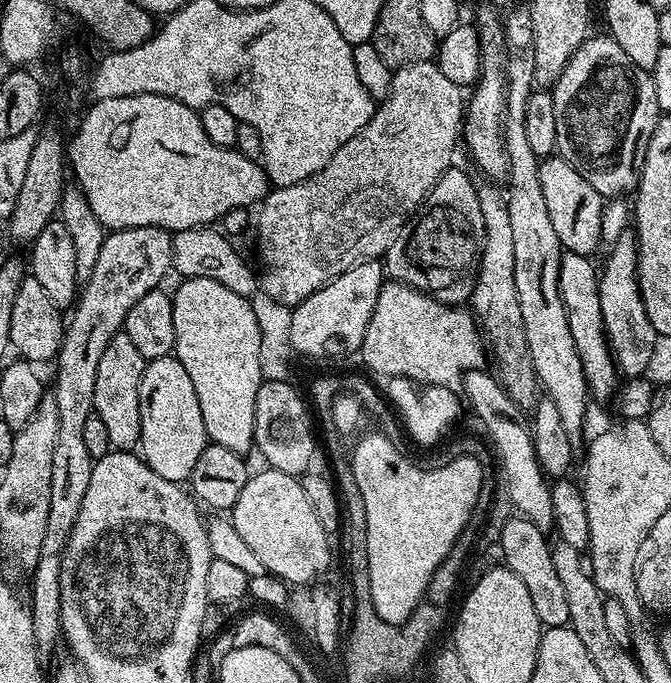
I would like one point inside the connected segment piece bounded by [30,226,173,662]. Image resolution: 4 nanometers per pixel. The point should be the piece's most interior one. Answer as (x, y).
(133, 261)

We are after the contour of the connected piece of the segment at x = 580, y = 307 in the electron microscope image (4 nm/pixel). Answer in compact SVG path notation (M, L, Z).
M564 252L563 255L560 257L560 269L558 270L558 290L562 294L562 302L566 306L566 322L570 322L570 334L574 338L574 346L578 346L578 358L582 358L582 370L586 374L586 382L588 383L588 390L589 393L593 397L596 396L600 400L604 400L607 398L608 395L615 393L618 388L618 382L616 384L616 376L618 377L618 369L616 366L616 359L612 357L612 347L608 344L608 337L605 335L604 332L604 323L602 322L602 302L598 302L598 294L600 293L600 274L597 268L597 265L592 265L594 262L592 256L583 256L582 254L574 254L573 252Z

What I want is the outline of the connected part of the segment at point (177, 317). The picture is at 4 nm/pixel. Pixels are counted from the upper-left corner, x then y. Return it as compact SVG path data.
M190 276L179 282L181 284L177 286L176 292L171 293L176 343L174 355L178 362L182 362L182 366L186 366L186 374L190 374L194 394L198 394L198 407L202 410L202 422L206 426L208 439L218 446L226 446L226 450L251 453L256 443L254 402L264 380L259 368L261 317L256 317L256 312L252 309L253 301L249 297L234 294L234 290L222 286L222 282L214 282L214 278Z

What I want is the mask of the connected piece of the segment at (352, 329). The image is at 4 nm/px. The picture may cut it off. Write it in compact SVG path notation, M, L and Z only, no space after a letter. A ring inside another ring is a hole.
M357 266L344 272L332 283L322 286L308 300L298 305L298 310L293 311L290 322L290 342L293 353L309 356L312 360L336 360L339 356L348 356L359 353L360 344L366 334L366 326L370 326L370 318L374 314L374 306L378 302L378 294L386 283L386 272L383 267Z

